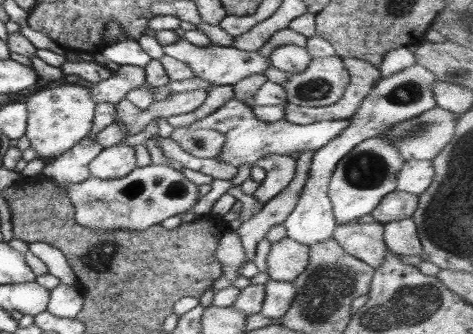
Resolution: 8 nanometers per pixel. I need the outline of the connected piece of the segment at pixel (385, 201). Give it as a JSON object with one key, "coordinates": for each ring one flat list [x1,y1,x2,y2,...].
{"coordinates":[[395,189,383,196,370,215,383,225,395,220,412,218,418,201,418,195]]}

